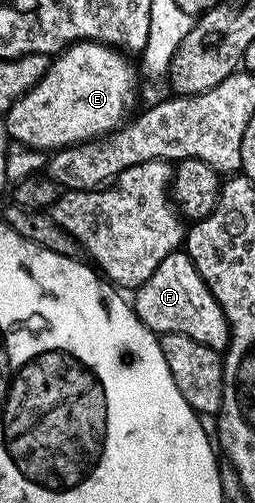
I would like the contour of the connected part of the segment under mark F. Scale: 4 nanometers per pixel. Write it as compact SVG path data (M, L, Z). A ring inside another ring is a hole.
M187 250L172 251L146 277L142 286L135 288L134 310L140 322L146 324L157 336L170 333L182 333L186 337L194 337L194 341L202 341L202 345L210 345L210 349L223 352L228 346L228 322L210 289L202 281L194 261Z

